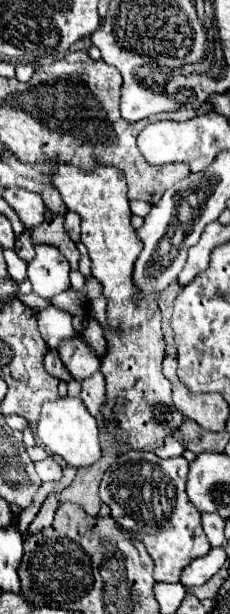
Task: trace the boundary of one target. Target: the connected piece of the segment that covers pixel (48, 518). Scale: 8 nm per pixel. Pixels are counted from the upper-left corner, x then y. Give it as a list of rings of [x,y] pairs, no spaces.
[[[50,494],[43,502],[41,509],[33,522],[29,524],[29,528],[27,528],[27,534],[25,534],[25,540],[27,540],[27,538],[31,538],[33,534],[41,532],[43,528],[47,528],[49,524],[52,524],[57,506],[57,497],[54,494]]]

